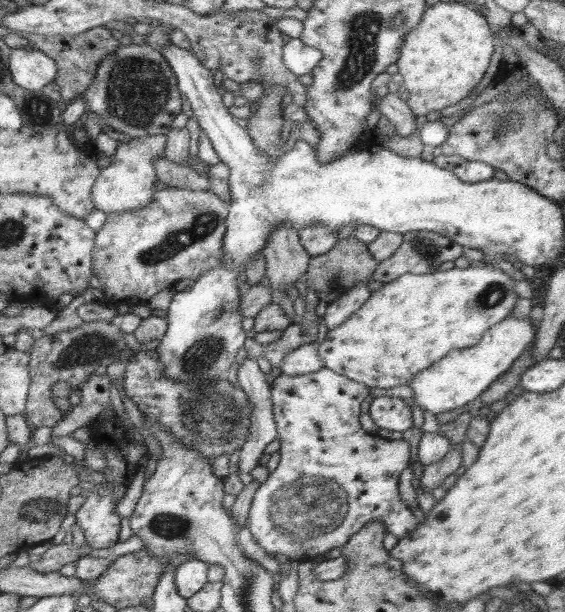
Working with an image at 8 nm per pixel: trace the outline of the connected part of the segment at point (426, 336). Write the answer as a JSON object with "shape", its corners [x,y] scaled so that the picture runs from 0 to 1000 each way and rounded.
{"shape":[[[777,438],[761,448],[729,448],[719,446],[712,451],[685,461],[673,471],[673,474],[662,475],[651,490],[641,497],[641,500],[630,507],[612,526],[595,533],[588,539],[581,539],[579,547],[573,554],[563,556],[563,580],[570,590],[573,590],[573,600],[582,601],[595,608],[595,611],[609,613],[611,616],[621,618],[630,624],[646,627],[657,634],[697,634],[697,631],[712,631],[726,627],[729,623],[729,613],[736,613],[736,608],[750,605],[768,592],[768,588],[779,588],[782,582],[789,582],[796,575],[796,565],[800,569],[825,569],[825,565],[842,565],[853,552],[853,546],[876,531],[878,526],[888,526],[892,520],[906,516],[906,507],[917,493],[917,480],[910,475],[913,471],[912,458],[903,453],[897,446],[892,446],[887,440],[878,438]]]}

